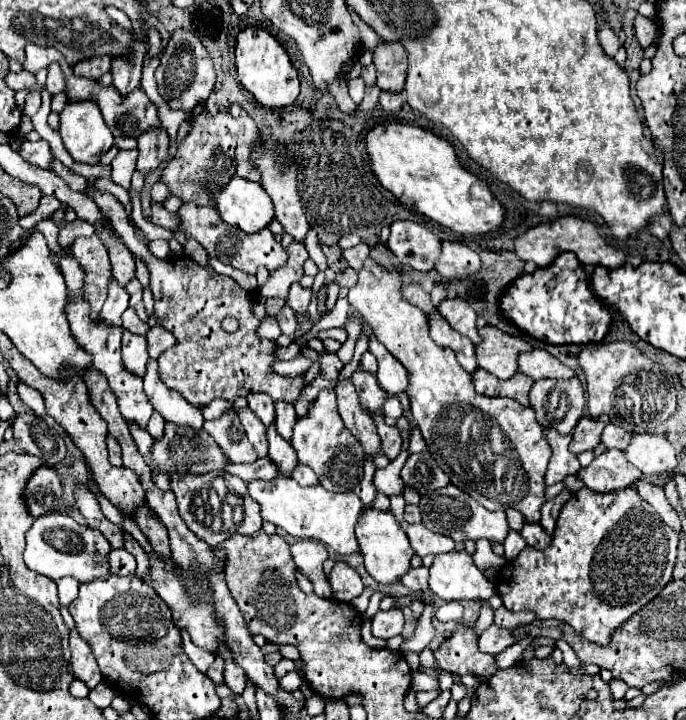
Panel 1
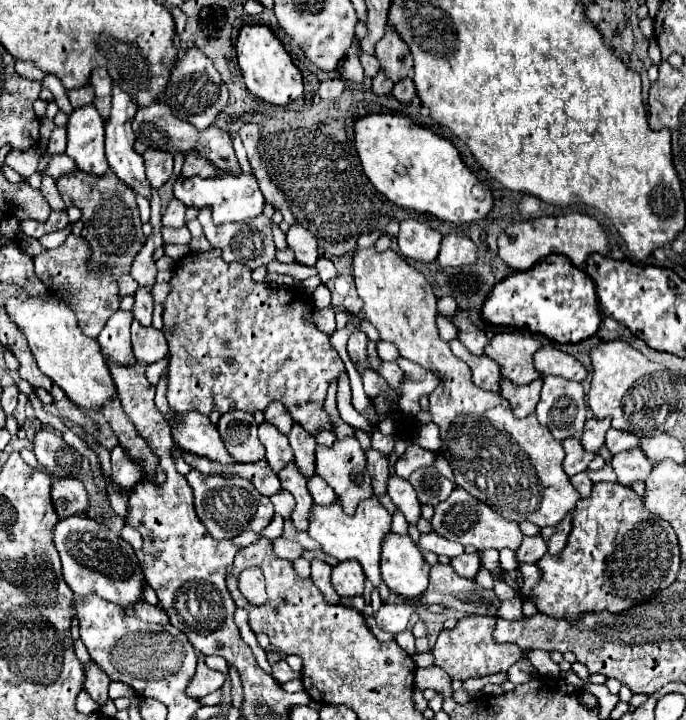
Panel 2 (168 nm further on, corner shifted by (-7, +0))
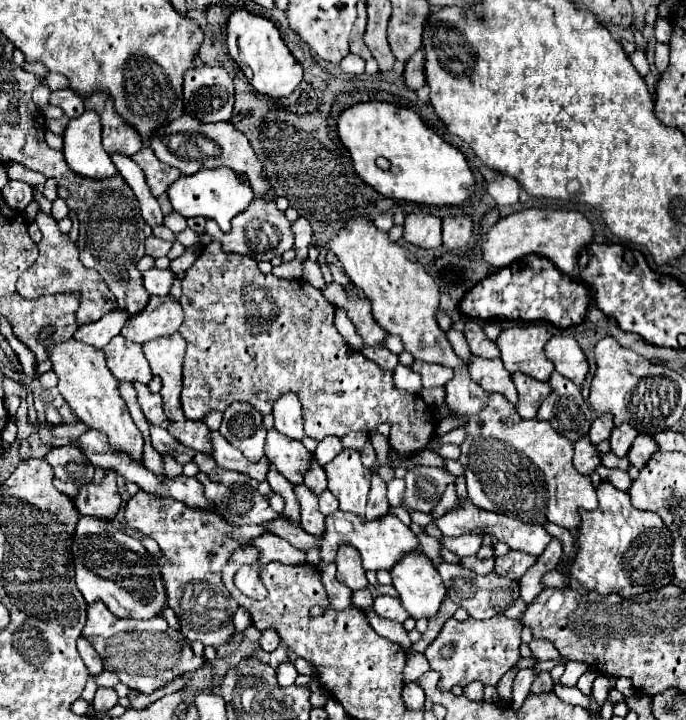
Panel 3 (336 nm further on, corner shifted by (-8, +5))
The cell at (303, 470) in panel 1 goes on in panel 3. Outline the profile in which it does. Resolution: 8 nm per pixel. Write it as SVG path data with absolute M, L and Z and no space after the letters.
M329 489L325 493L321 493L321 497L319 497L319 509L321 509L323 515L331 515L331 513L335 513L339 509L339 501L329 493Z

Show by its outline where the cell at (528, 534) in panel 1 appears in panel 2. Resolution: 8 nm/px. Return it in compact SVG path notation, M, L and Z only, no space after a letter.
M536 534L536 536L524 536L522 546L516 552L516 558L518 558L518 562L534 564L544 554L546 554L546 542L544 542L544 538L540 534Z

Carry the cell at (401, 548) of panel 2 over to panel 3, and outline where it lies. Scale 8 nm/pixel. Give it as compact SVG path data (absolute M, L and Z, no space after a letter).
M421 551L407 553L391 569L391 577L403 607L413 619L431 619L439 613L447 589L435 565Z

